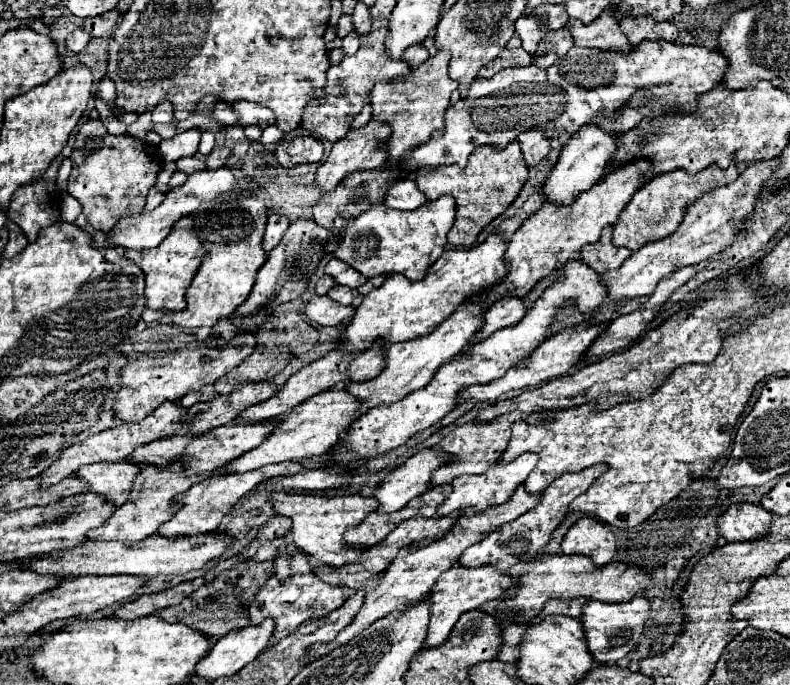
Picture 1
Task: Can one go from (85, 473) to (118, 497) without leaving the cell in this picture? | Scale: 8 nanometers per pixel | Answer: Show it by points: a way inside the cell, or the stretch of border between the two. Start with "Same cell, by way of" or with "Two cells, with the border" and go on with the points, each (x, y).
Same cell, by way of (103, 486)

